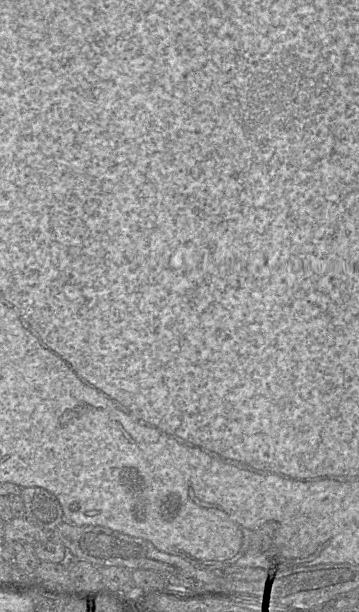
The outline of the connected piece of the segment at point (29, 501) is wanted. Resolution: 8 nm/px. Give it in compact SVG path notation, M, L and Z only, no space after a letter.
M40 487L22 488L20 492L25 506L25 518L47 532L54 532L64 522L60 502L49 491Z

